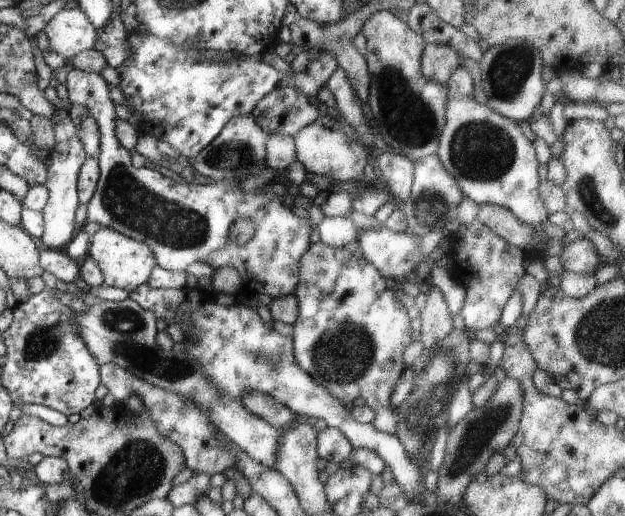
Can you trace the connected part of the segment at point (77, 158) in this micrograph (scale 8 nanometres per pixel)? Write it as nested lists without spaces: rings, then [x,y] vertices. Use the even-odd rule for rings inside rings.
[[[75,134],[67,141],[57,141],[50,151],[49,158],[53,162],[47,169],[47,184],[49,200],[42,210],[44,218],[44,233],[40,236],[39,244],[46,249],[65,250],[70,242],[76,237],[79,227],[76,225],[75,217],[79,207],[78,181],[79,173],[86,163],[89,155],[83,147],[83,139]]]

